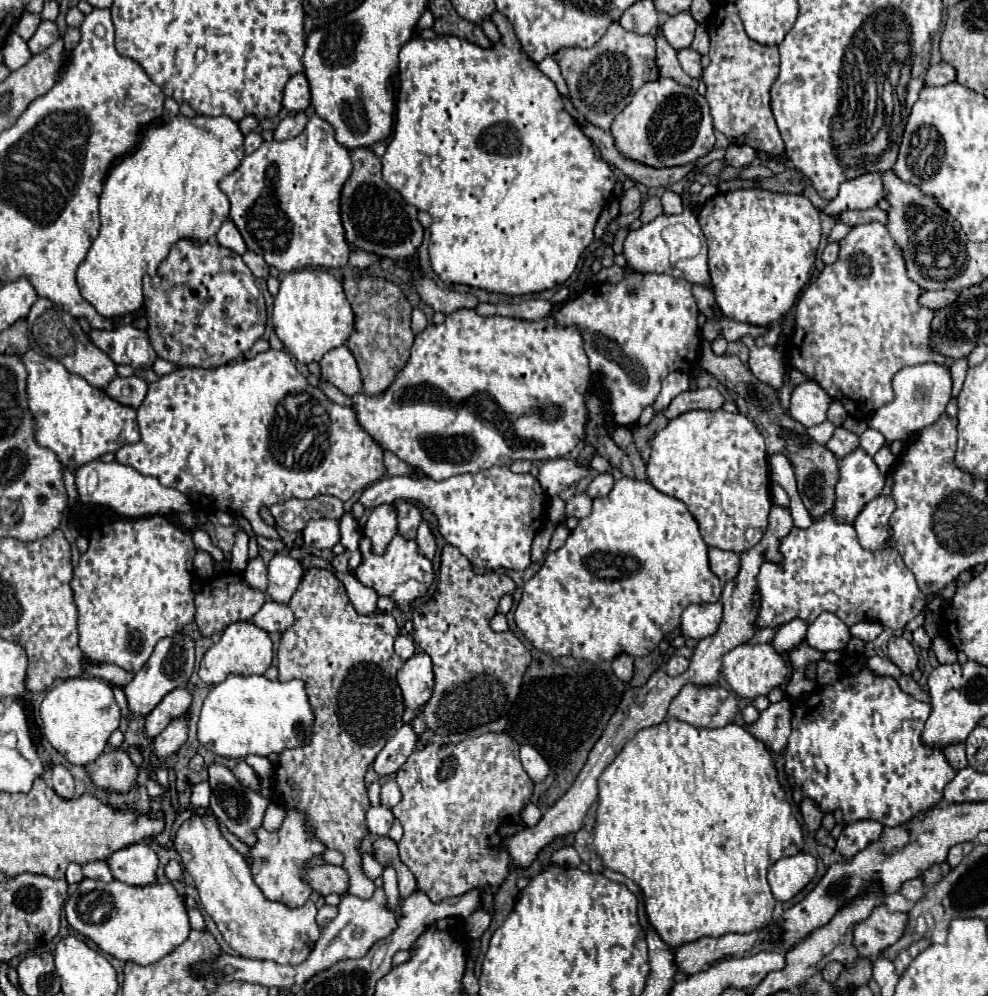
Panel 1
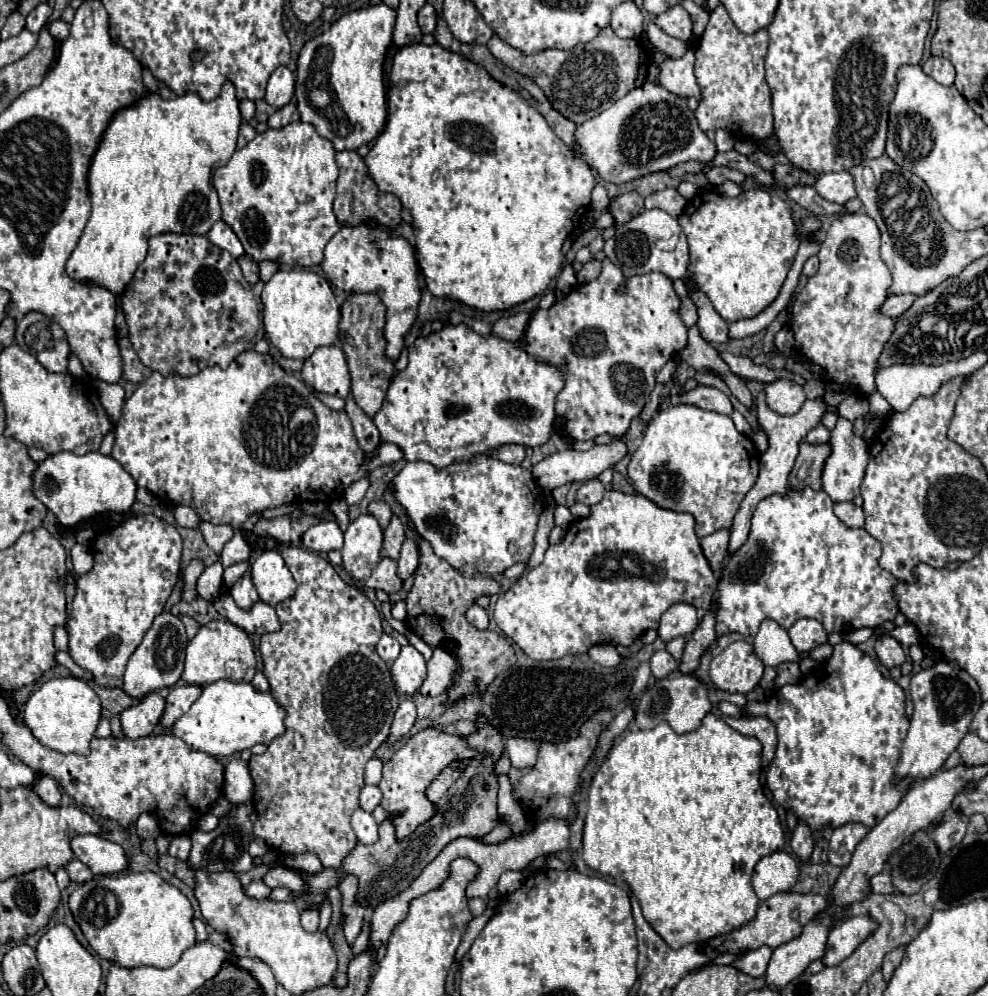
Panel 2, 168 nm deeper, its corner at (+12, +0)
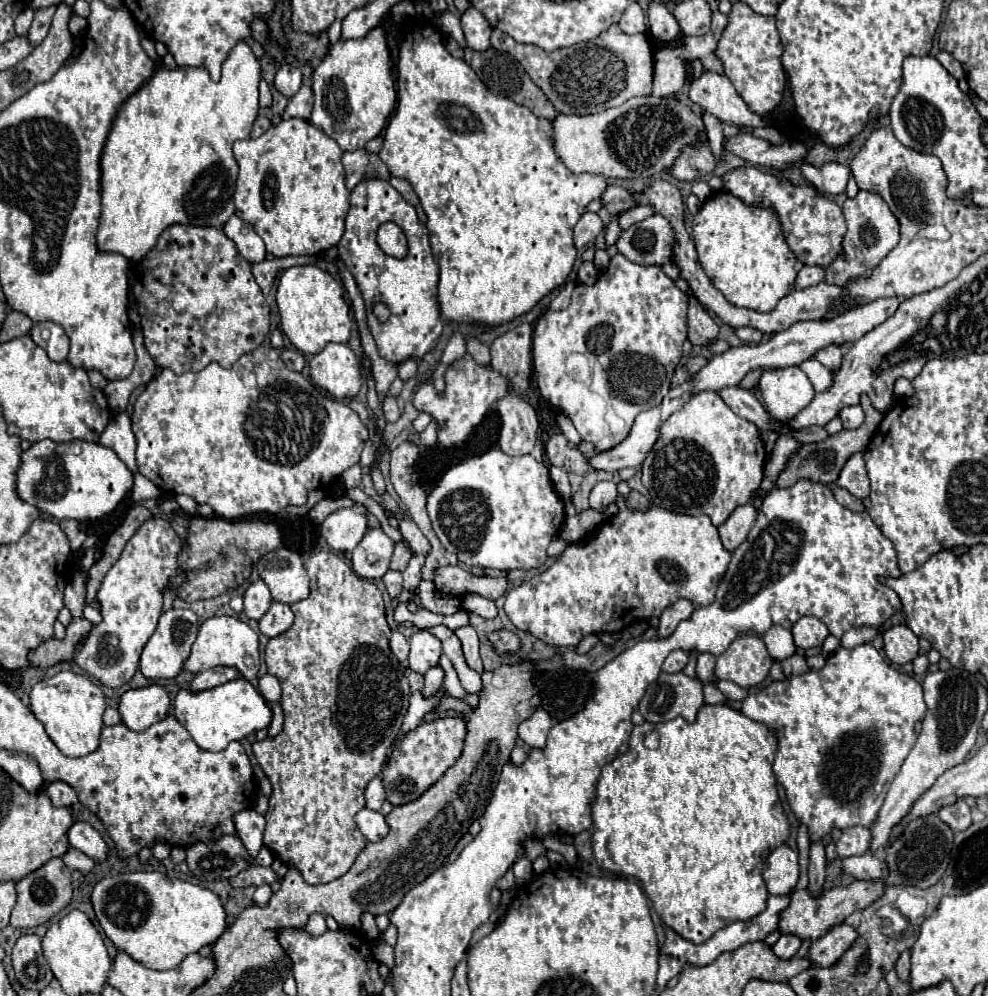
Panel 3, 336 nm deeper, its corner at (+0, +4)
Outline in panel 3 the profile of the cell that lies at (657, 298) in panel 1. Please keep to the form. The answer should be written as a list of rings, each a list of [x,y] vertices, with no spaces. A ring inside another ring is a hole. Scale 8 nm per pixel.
[[[616,254],[608,270],[594,284],[576,284],[566,310],[548,310],[536,322],[532,360],[540,394],[570,416],[582,440],[594,444],[594,452],[604,452],[620,444],[628,436],[634,418],[658,406],[668,394],[676,362],[682,356],[682,344],[688,338],[686,310],[688,296],[658,266],[640,266]]]

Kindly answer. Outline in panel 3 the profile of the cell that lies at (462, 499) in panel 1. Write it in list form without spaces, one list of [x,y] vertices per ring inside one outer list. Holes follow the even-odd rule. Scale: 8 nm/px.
[[[498,446],[484,454],[468,456],[466,460],[450,466],[428,492],[428,514],[432,528],[442,546],[456,554],[468,568],[494,568],[494,570],[532,570],[540,568],[546,560],[546,548],[558,534],[564,522],[564,502],[554,492],[546,464],[536,462],[532,456],[508,456]]]

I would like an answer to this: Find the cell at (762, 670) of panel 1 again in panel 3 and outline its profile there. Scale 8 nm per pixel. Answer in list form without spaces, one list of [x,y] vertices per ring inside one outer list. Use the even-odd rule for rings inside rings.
[[[738,636],[724,654],[716,658],[714,674],[742,688],[760,684],[770,670],[772,658],[760,636]]]

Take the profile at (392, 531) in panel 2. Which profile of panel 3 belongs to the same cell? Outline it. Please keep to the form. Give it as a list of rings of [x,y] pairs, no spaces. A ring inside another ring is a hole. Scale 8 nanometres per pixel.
[[[398,542],[398,544],[394,546],[394,556],[392,556],[392,562],[390,562],[390,570],[402,572],[402,570],[408,566],[408,560],[410,560],[408,544],[406,544],[406,542]]]

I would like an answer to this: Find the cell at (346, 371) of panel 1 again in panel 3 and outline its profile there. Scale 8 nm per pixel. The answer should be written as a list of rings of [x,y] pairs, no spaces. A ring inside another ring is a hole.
[[[328,344],[322,352],[314,354],[310,358],[310,376],[312,380],[324,388],[328,394],[336,396],[338,400],[354,398],[362,386],[362,376],[360,376],[360,362],[358,356],[350,350],[348,344]]]

